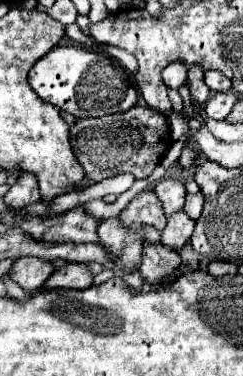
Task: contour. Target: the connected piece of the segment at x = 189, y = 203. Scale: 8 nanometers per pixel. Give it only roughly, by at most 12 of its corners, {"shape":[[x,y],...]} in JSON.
{"shape":[[201,193],[187,195],[185,213],[195,221],[203,209]]}

